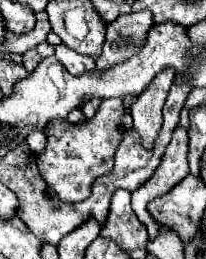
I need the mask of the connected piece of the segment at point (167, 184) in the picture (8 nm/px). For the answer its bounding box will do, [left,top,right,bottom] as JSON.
[133,126,189,240]

